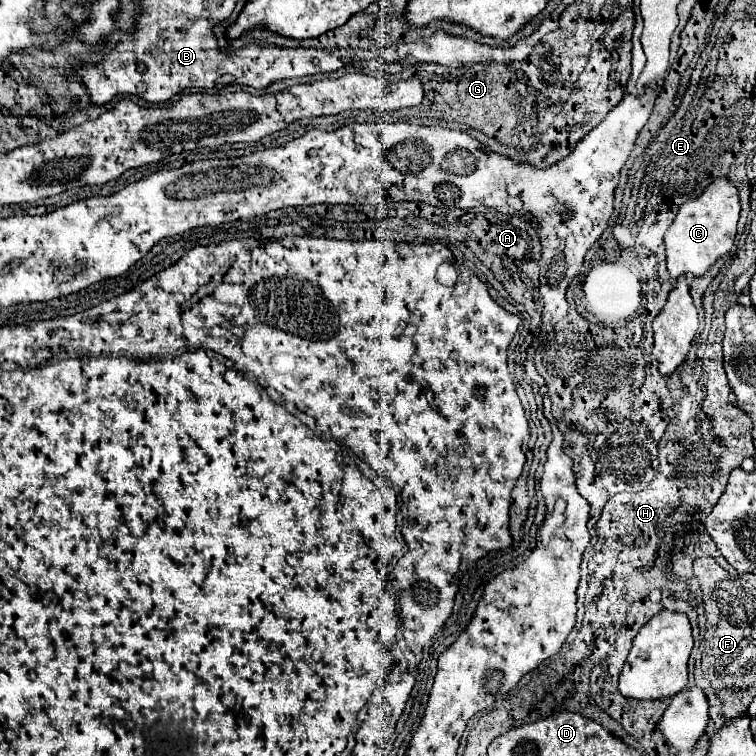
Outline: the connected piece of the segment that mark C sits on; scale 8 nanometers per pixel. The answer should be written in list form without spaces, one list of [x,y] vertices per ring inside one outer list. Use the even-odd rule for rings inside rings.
[[[715,179],[697,199],[687,201],[679,207],[679,213],[671,227],[665,233],[665,249],[667,249],[667,269],[671,279],[675,281],[679,275],[703,275],[719,257],[729,253],[735,243],[737,221],[741,213],[737,187],[725,179]]]

